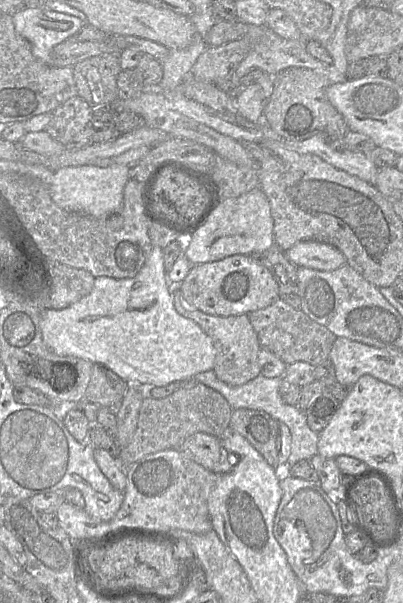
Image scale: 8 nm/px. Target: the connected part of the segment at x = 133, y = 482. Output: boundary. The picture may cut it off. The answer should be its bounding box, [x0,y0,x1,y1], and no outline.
[56,449,218,541]

